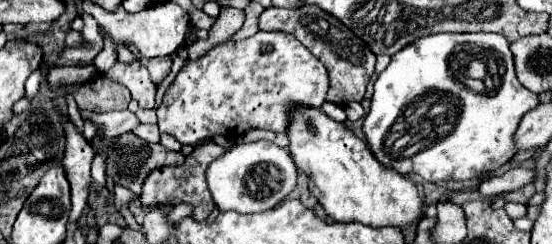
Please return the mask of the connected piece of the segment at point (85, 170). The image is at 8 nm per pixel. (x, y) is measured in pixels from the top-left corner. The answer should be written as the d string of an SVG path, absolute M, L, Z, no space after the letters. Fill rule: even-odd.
M65 123L67 133L67 151L63 159L63 167L67 173L67 179L71 183L71 221L77 221L87 205L89 195L89 181L91 181L91 163L95 157L93 147L85 141L83 135L79 135L77 127L73 123Z

